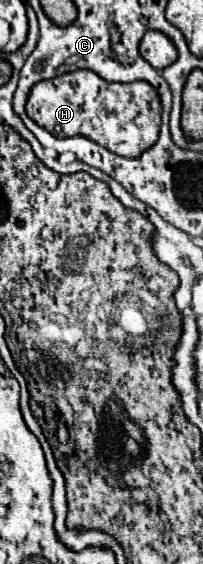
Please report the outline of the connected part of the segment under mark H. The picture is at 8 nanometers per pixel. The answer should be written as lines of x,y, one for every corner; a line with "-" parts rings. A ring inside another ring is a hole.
76,70
38,82
26,102
26,114
52,136
84,136
120,156
138,156
158,140
160,98
148,82
108,82
92,70

